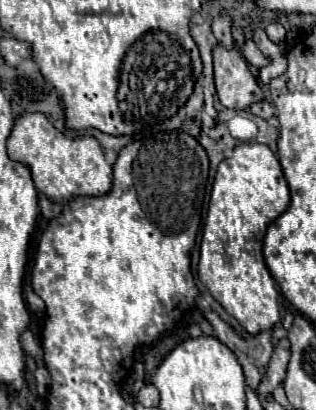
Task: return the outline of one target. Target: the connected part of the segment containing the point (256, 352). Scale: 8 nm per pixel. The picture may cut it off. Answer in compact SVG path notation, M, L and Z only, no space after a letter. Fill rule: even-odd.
M199 309L203 313L203 317L211 323L213 327L213 333L215 337L225 343L239 359L243 371L245 371L245 379L247 379L247 385L257 389L259 381L263 379L265 375L265 369L267 369L267 361L273 353L273 341L271 341L271 329L267 331L261 331L257 335L253 335L253 341L251 339L243 339L235 333L235 329L225 323L215 311L209 311L209 309Z

